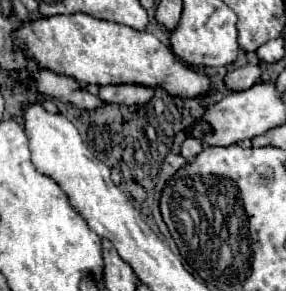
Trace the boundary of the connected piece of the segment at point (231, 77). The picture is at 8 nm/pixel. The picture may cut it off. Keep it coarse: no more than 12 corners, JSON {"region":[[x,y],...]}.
{"region":[[245,64],[225,76],[233,90],[261,80],[263,64]]}

